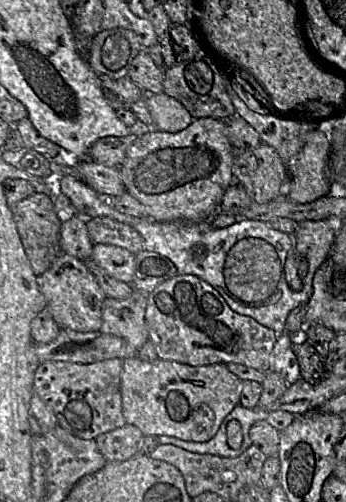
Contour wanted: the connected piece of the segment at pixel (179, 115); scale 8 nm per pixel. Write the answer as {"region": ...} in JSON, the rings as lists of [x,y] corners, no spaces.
{"region":[[[163,92],[145,95],[145,102],[153,128],[159,131],[176,133],[187,128],[194,120],[179,101]]]}

